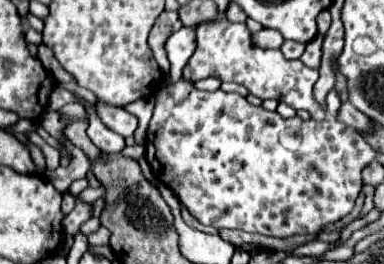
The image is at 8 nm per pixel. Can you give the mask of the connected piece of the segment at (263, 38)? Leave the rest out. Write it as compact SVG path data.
M267 28L253 34L253 40L255 40L255 44L259 44L263 48L279 48L283 44L283 38L279 38L279 34L275 34L275 32L267 30Z

